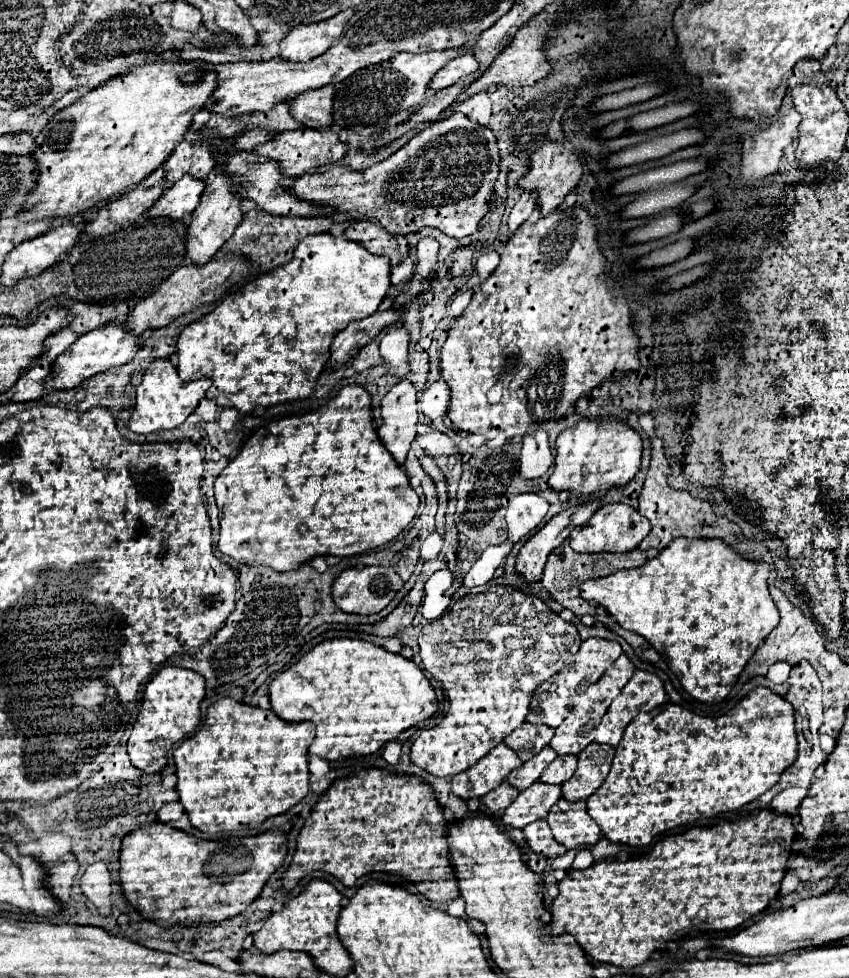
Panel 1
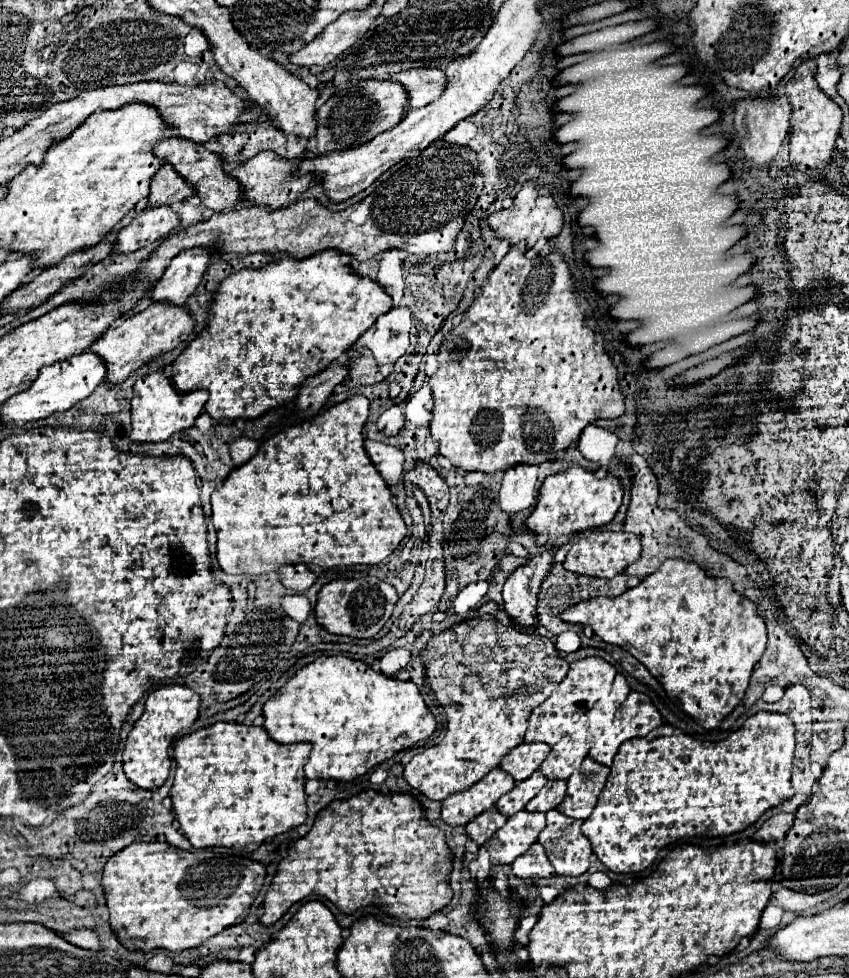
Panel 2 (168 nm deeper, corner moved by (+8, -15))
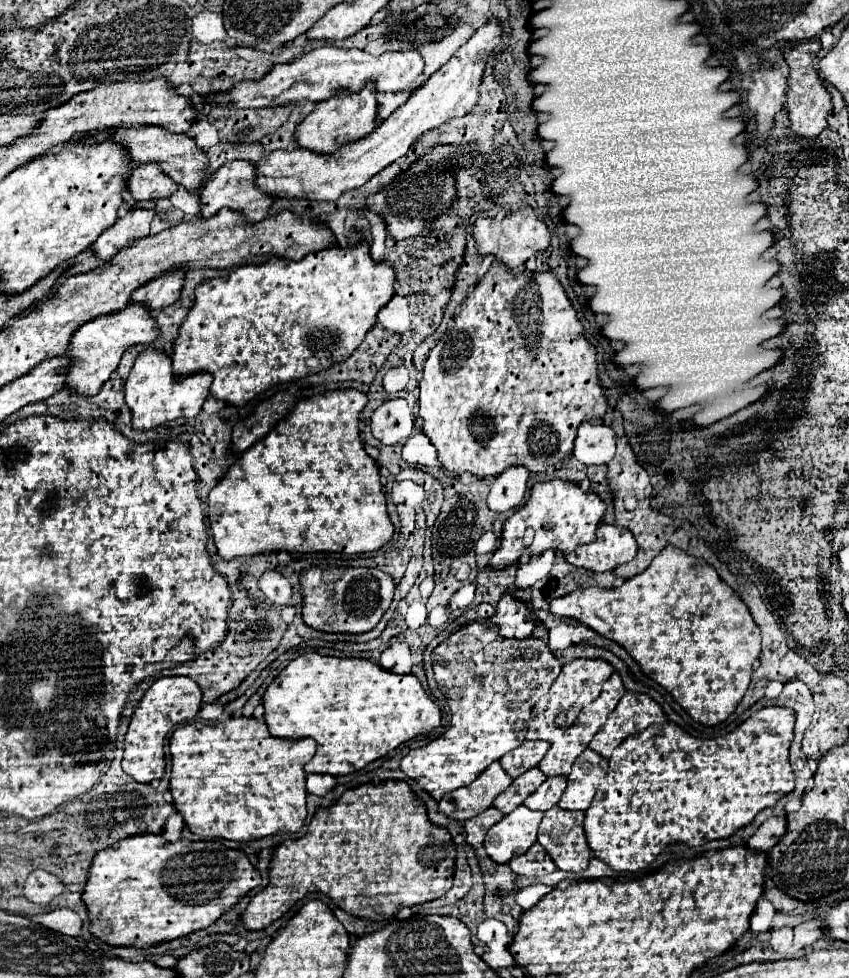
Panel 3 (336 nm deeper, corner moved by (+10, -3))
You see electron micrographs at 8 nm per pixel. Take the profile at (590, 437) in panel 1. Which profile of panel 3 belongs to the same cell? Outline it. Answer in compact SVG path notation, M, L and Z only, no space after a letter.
M554 478L550 482L538 482L530 490L528 504L518 508L502 528L502 544L494 552L492 568L504 568L516 562L528 548L530 556L540 556L548 548L556 552L570 552L578 544L596 540L596 528L606 514L606 502L596 492L584 492L578 482Z

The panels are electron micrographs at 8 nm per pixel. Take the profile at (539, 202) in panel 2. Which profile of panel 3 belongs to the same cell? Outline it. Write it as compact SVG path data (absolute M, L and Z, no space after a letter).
M522 200L520 208L514 212L500 214L496 218L476 218L474 222L474 238L478 244L478 252L482 256L496 256L498 262L506 264L512 270L522 268L528 258L546 250L550 246L550 236L550 228L536 216L534 208L526 200Z

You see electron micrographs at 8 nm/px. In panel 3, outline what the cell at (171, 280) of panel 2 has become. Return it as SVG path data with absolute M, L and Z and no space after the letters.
M178 268L178 270L164 272L164 276L162 274L156 276L154 280L146 282L144 286L132 292L132 302L146 304L150 310L162 310L174 304L182 292L184 272L186 268Z

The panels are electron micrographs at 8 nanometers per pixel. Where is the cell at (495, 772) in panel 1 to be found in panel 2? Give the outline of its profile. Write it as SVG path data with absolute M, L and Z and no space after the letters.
M494 768L488 776L484 776L484 780L468 788L468 792L448 796L448 800L442 802L442 820L450 826L466 826L478 814L492 808L498 798L508 794L512 788L512 776L506 776L502 768Z

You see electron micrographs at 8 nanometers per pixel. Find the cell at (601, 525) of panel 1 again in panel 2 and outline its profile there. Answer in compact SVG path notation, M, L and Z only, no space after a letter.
M602 530L596 534L588 534L572 542L572 548L564 560L564 568L576 574L584 576L596 576L596 578L614 578L616 574L624 572L630 564L634 564L640 558L642 546L636 534L630 532L610 532Z

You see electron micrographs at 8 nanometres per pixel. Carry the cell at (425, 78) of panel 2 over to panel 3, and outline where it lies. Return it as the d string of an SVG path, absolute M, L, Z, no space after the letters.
M322 46L290 64L274 66L262 80L258 82L240 82L226 94L216 94L210 102L234 102L238 108L260 108L260 106L280 106L286 102L296 102L308 98L312 102L320 102L324 98L334 96L340 88L360 90L368 80L378 84L378 92L404 92L414 80L424 72L424 58L418 50L408 52L384 52L380 56L372 56L364 50L344 50L334 46Z

